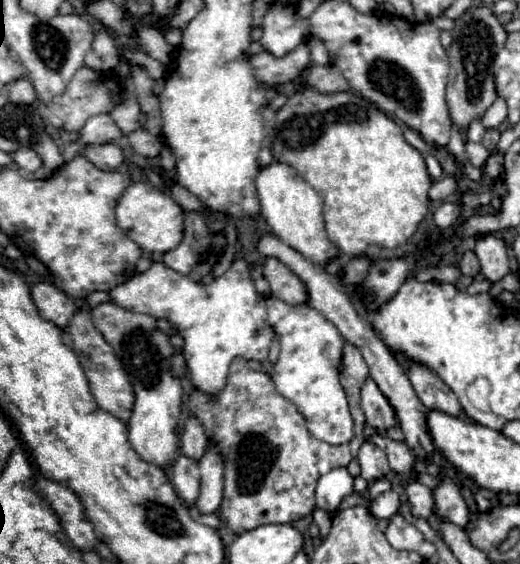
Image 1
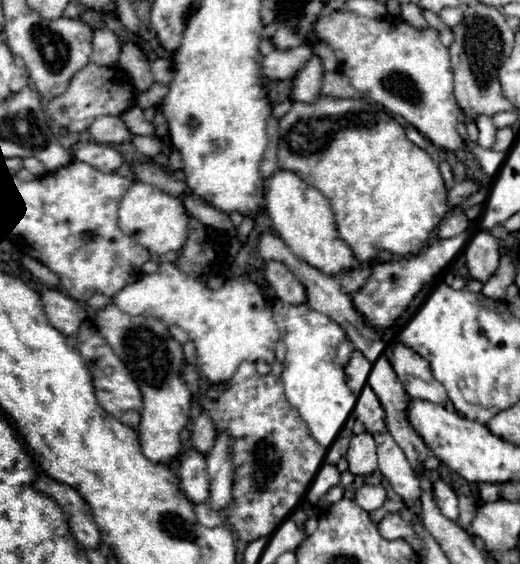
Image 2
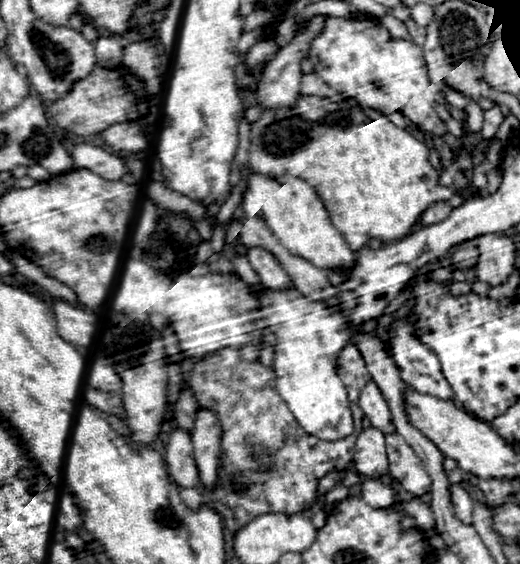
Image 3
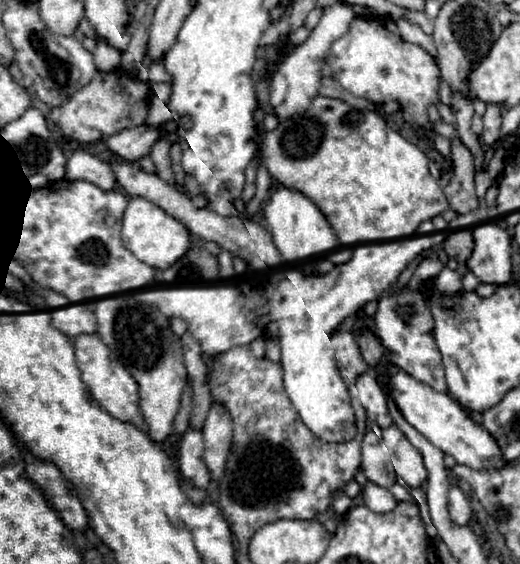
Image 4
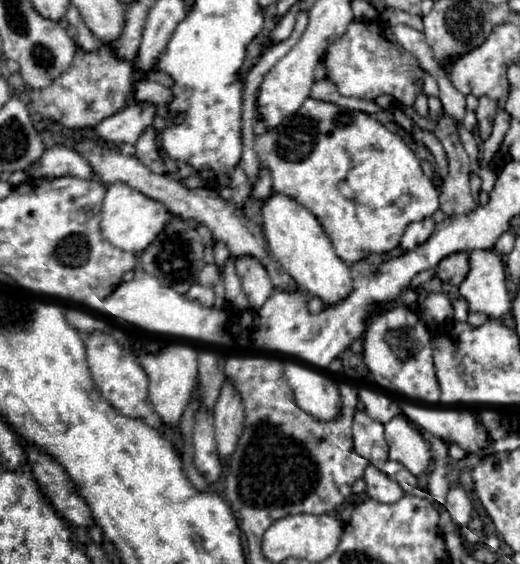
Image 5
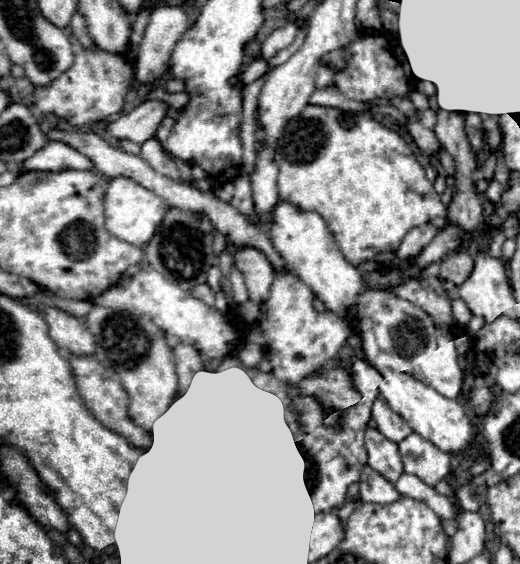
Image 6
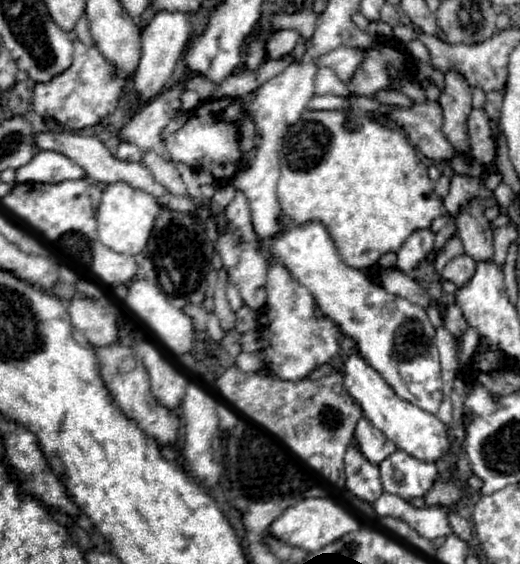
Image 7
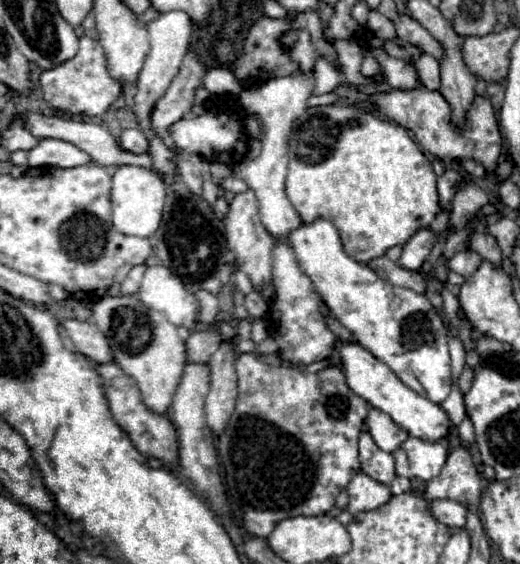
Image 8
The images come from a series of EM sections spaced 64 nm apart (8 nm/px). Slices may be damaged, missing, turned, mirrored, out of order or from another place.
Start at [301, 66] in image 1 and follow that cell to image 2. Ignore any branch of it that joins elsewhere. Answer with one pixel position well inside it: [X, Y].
[281, 65]

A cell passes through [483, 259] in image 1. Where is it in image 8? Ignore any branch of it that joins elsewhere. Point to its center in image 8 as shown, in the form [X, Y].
[486, 299]

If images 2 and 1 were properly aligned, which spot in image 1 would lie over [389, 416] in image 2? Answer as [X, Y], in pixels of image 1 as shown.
[399, 422]

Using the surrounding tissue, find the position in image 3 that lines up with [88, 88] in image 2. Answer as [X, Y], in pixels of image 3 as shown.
[92, 96]

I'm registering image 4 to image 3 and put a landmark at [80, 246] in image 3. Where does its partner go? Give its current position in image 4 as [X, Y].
[75, 254]

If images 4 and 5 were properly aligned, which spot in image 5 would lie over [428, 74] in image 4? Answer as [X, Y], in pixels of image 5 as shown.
[420, 73]

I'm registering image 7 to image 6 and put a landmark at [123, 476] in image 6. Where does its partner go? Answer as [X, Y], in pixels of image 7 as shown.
[136, 464]

